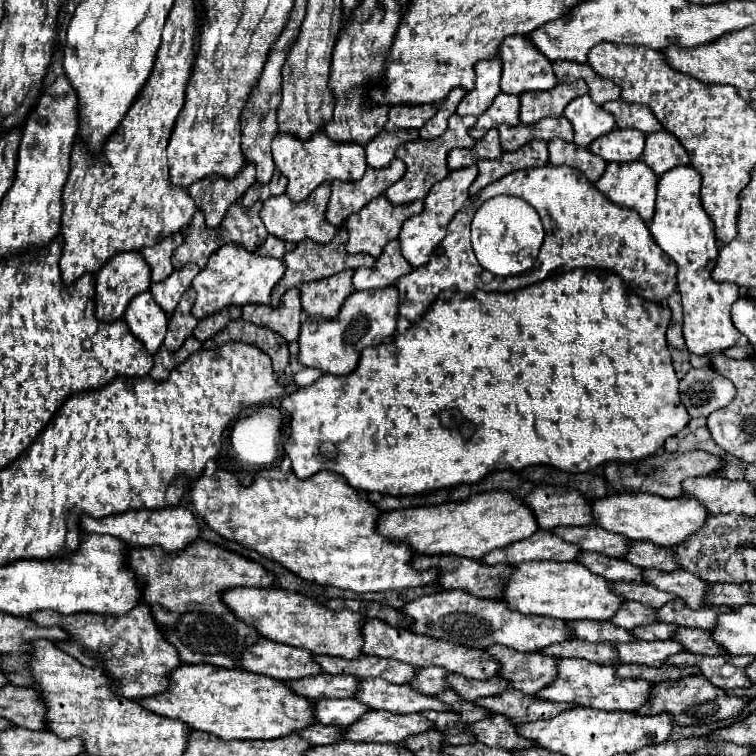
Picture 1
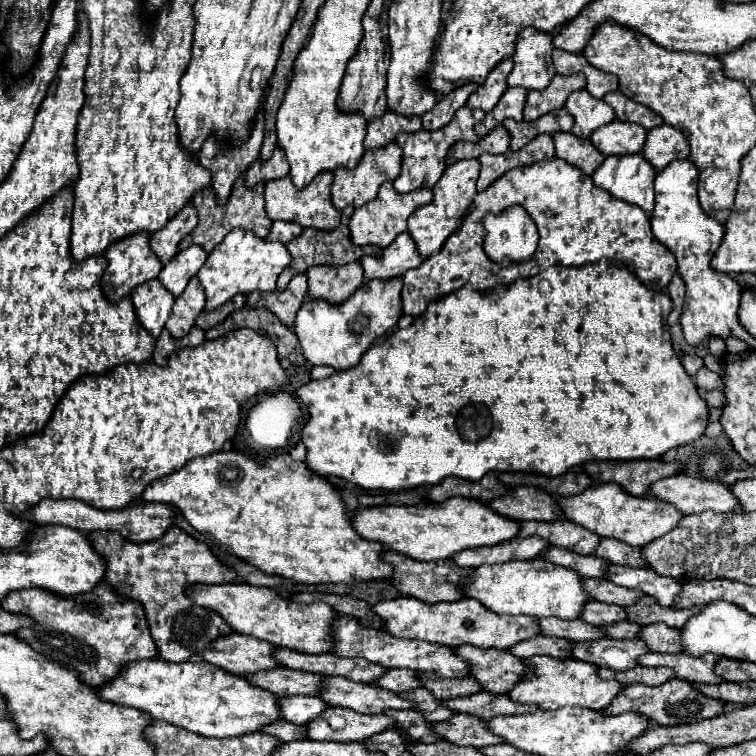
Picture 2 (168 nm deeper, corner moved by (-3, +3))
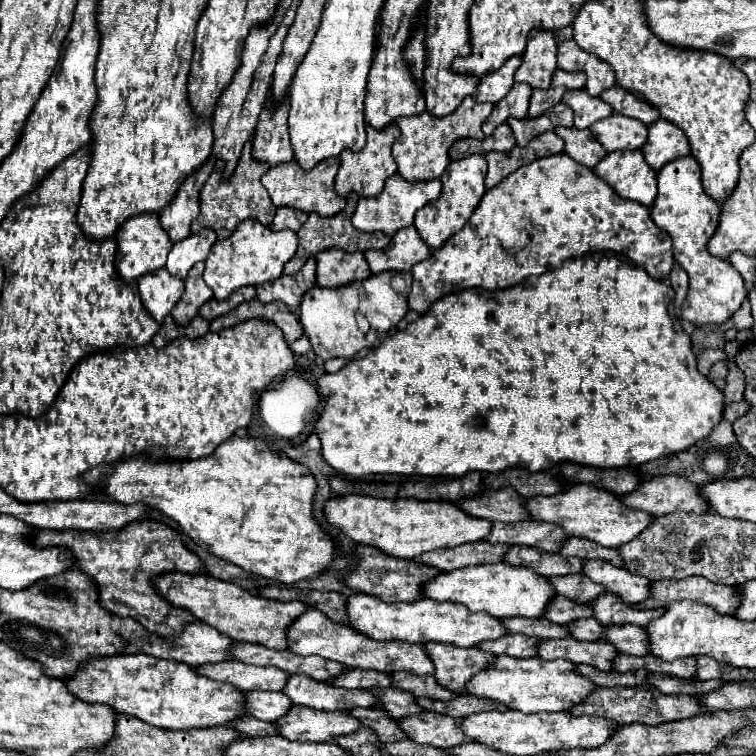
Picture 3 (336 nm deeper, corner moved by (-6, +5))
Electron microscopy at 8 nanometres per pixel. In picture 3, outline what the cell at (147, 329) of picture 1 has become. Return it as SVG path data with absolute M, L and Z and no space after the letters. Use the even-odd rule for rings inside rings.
M165 267L157 269L155 273L147 273L147 277L139 279L141 301L157 323L163 323L165 315L171 313L173 305L183 295L183 285L183 279L171 277Z

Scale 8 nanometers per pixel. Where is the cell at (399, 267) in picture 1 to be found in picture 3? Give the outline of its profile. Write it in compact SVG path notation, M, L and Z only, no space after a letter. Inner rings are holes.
M405 227L399 229L391 237L391 243L387 249L369 249L365 253L365 259L369 263L371 273L383 273L383 271L411 271L413 265L421 263L431 255L431 249L423 243L417 229Z

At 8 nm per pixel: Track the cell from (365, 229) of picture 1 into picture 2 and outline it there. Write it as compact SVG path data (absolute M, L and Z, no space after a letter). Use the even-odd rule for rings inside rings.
M384 183L378 191L378 197L370 203L366 203L360 209L354 209L354 215L350 217L350 239L356 245L378 245L378 247L388 247L396 235L406 231L406 219L422 205L428 205L432 201L432 191L428 189L420 189L420 191L412 191L406 195L400 195L394 191L392 183Z

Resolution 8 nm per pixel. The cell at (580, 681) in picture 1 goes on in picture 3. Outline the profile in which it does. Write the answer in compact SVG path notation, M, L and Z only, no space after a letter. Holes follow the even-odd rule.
M495 657L491 665L481 669L465 685L467 695L491 699L523 713L569 711L571 707L583 703L593 689L595 685L587 677L575 673L575 665L571 661L545 661L541 657L529 657L529 659Z

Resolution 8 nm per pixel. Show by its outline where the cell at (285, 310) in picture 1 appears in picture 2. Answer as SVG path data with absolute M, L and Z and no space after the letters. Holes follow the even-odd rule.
M300 273L288 283L288 287L284 291L272 291L272 293L256 291L256 293L250 293L246 297L246 305L272 311L286 327L292 329L296 313L298 313L300 305L304 303L306 289L308 289L306 287L306 275Z

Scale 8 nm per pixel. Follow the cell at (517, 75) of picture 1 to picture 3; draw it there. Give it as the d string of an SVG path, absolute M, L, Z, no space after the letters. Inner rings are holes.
M535 29L527 37L523 65L515 73L515 81L529 83L537 89L547 89L557 69L557 43L551 31Z

